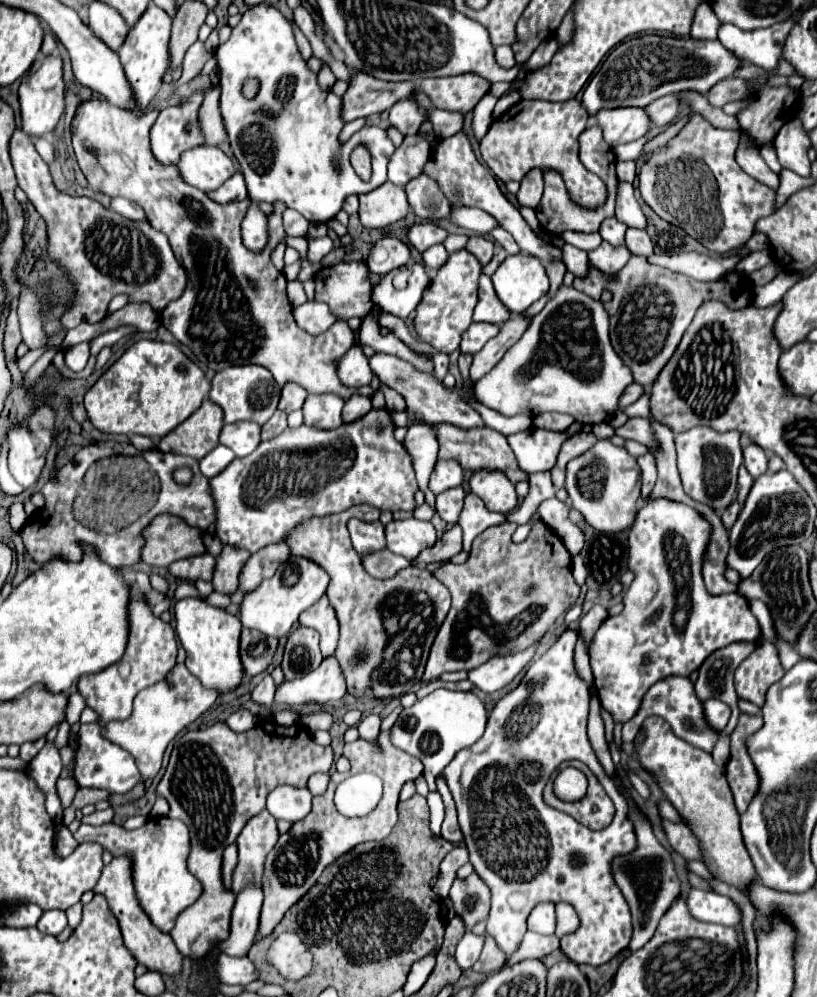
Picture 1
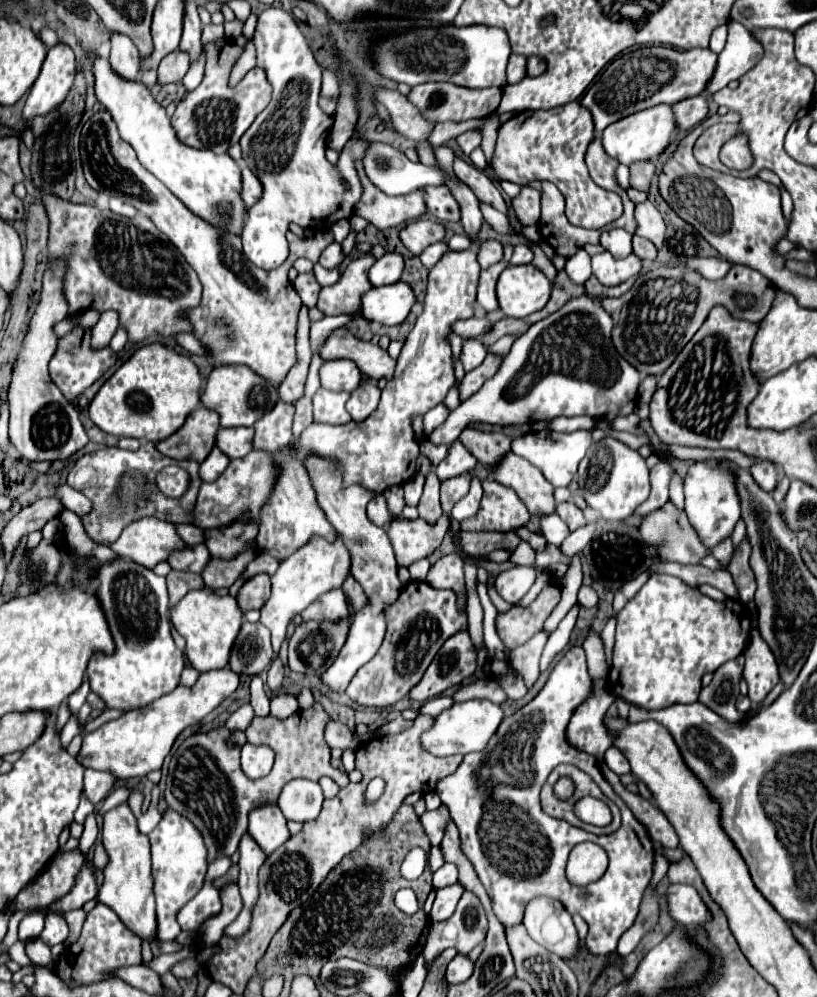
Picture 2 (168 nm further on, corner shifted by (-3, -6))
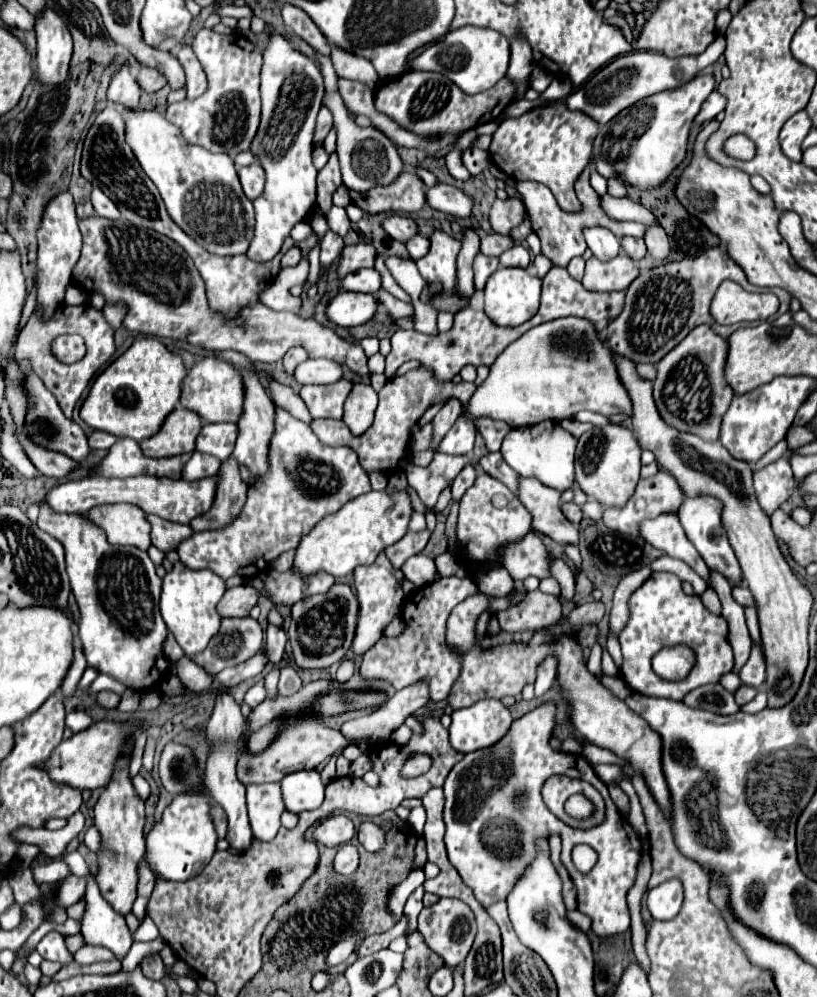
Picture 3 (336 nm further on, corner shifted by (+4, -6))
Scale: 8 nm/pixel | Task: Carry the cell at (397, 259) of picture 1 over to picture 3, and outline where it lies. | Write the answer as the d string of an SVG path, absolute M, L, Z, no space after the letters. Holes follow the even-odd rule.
M363 268L339 280L339 290L347 290L347 292L375 294L379 288L381 288L381 276L375 268Z

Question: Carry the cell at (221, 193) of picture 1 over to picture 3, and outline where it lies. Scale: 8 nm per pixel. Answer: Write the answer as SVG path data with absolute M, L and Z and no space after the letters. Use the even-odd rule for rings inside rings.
M255 162L251 166L245 166L245 168L239 168L239 178L241 178L241 186L245 190L245 196L249 200L255 200L263 192L265 170L259 162Z

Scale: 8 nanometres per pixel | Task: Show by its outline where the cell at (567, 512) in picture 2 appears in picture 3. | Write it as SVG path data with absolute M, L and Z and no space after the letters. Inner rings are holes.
M569 502L569 504L561 504L561 510L563 510L563 514L567 516L567 520L573 522L575 526L577 526L577 524L581 522L581 518L583 518L581 508L579 508L577 504L573 504L573 502Z

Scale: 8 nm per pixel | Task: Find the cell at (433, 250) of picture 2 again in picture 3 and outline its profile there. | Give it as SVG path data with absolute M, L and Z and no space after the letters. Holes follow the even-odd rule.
M417 234L417 236L409 238L405 246L407 246L407 252L409 252L409 256L411 256L413 260L419 260L423 254L427 254L427 250L429 250L429 240Z

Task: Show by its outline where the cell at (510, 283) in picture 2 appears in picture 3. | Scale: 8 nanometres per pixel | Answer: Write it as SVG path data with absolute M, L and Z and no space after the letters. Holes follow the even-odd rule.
M499 268L485 284L485 314L497 326L519 326L539 310L541 278L531 276L525 268Z

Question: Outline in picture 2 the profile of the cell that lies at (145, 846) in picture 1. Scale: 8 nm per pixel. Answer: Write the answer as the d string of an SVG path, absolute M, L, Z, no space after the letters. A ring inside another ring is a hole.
M168 810L160 824L148 834L152 846L152 878L154 878L154 896L156 896L156 918L158 918L158 938L174 940L182 928L176 920L182 906L186 906L202 888L204 874L208 868L206 846L202 836L186 818Z

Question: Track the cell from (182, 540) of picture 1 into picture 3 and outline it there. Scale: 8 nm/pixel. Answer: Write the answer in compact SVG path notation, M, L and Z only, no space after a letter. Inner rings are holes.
M99 504L87 516L105 530L111 544L131 544L147 550L151 546L151 526L143 510L131 504Z

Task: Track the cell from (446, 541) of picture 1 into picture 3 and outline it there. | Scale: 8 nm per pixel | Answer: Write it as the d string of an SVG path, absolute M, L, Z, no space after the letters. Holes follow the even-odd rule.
M535 532L527 534L523 542L507 546L501 552L501 560L515 580L525 580L529 576L537 576L539 580L543 580L551 576L553 554L545 548L545 544L539 540Z

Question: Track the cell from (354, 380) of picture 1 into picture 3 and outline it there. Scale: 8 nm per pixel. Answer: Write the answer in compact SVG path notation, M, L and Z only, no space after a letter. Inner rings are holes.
M309 358L295 368L293 376L299 384L331 384L337 382L343 372L341 364L337 362L331 362L327 358Z

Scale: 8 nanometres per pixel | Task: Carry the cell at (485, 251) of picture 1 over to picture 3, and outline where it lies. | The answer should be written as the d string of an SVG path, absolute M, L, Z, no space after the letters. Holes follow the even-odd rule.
M487 234L481 236L481 252L485 256L501 256L505 250L509 250L513 246L513 238L511 236L501 236L501 234Z

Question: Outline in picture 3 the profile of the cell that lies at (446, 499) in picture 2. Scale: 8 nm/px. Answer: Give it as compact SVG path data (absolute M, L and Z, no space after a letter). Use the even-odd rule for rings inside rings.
M435 452L435 458L429 466L421 468L415 464L409 464L405 470L409 486L417 492L421 502L429 508L437 504L437 498L445 486L451 486L459 470L471 462L469 456L451 456L443 452Z

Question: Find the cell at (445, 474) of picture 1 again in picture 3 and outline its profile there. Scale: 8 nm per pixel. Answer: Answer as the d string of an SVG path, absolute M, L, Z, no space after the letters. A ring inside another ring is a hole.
M463 414L457 418L453 428L447 432L443 442L439 444L437 452L447 452L447 454L469 454L473 450L477 428L475 424L465 418Z

